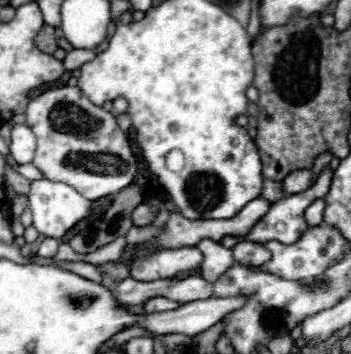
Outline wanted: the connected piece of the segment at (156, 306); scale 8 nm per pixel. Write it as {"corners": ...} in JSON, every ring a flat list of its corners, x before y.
{"corners":[[153,297,153,299,149,299,149,301,143,305,145,313,167,311,167,309,177,309,177,307,179,307,179,303,175,303,175,301,169,301,169,299,165,299,165,297]]}

